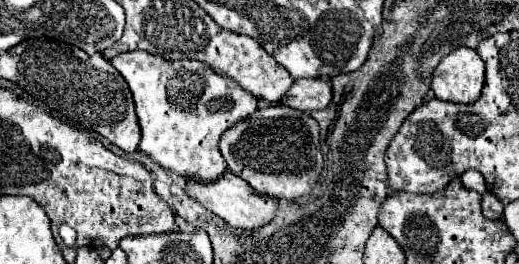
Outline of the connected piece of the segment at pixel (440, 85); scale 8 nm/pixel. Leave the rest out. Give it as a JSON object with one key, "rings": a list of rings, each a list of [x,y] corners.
{"rings":[[[456,48],[440,60],[430,88],[436,98],[454,104],[472,104],[484,86],[484,62],[472,48]]]}

